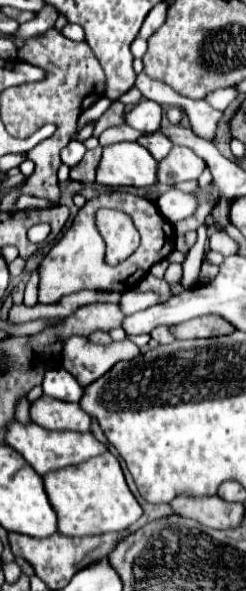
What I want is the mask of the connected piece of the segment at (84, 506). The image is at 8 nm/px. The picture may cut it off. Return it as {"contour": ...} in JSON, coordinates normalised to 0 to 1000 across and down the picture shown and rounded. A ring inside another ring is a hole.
{"contour":[[[435,765],[337,785],[224,795],[175,805],[183,832],[240,873],[240,900],[264,907],[402,907],[524,893],[581,873],[581,860],[533,836],[476,775]]]}

